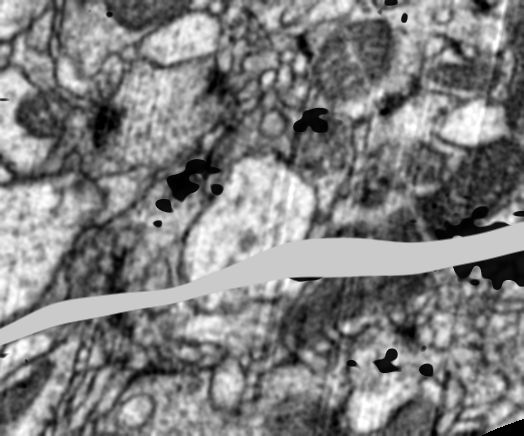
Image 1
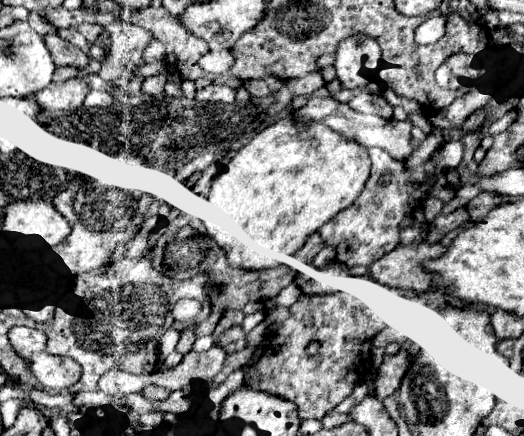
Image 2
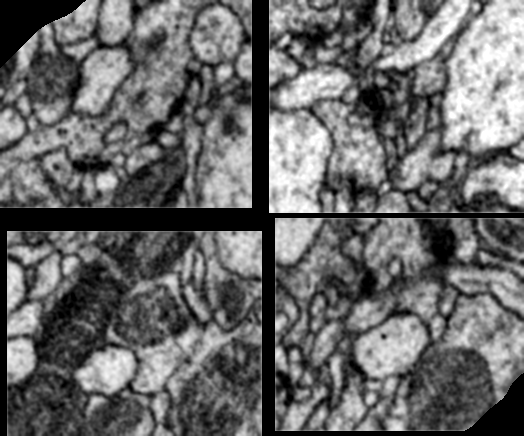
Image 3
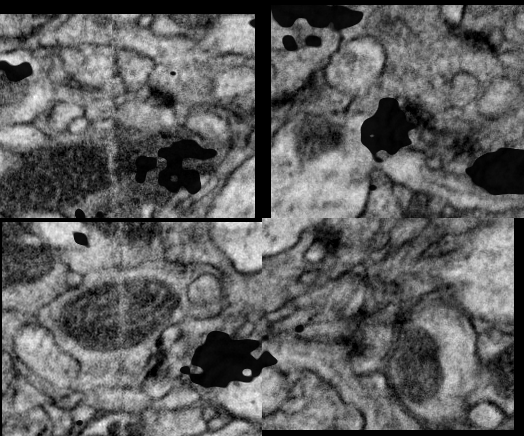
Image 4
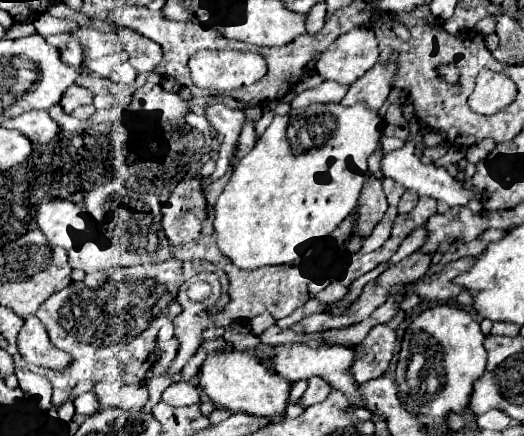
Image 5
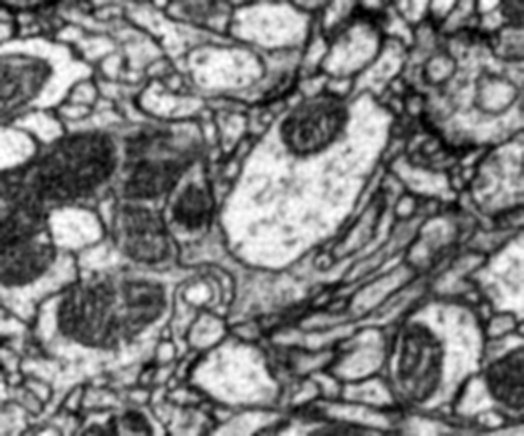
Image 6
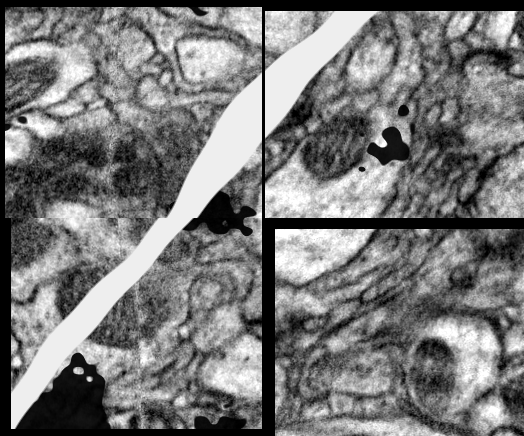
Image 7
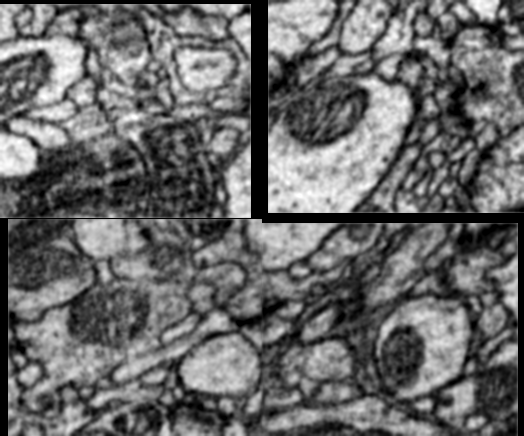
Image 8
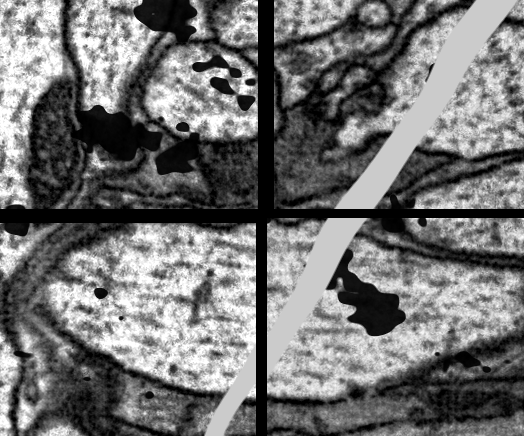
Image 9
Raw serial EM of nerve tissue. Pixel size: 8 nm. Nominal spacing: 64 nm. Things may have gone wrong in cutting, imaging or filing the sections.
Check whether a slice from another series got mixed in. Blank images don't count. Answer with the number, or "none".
9

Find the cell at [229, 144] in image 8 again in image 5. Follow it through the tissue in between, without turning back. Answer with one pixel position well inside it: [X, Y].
[230, 122]

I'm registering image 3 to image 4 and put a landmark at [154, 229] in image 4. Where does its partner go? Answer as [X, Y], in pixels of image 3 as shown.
[191, 309]

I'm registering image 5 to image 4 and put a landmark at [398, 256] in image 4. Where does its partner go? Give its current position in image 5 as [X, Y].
[408, 263]

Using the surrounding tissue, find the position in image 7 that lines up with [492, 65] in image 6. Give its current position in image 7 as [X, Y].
[504, 84]

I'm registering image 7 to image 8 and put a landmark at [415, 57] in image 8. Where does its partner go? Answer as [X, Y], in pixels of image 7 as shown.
[424, 83]

